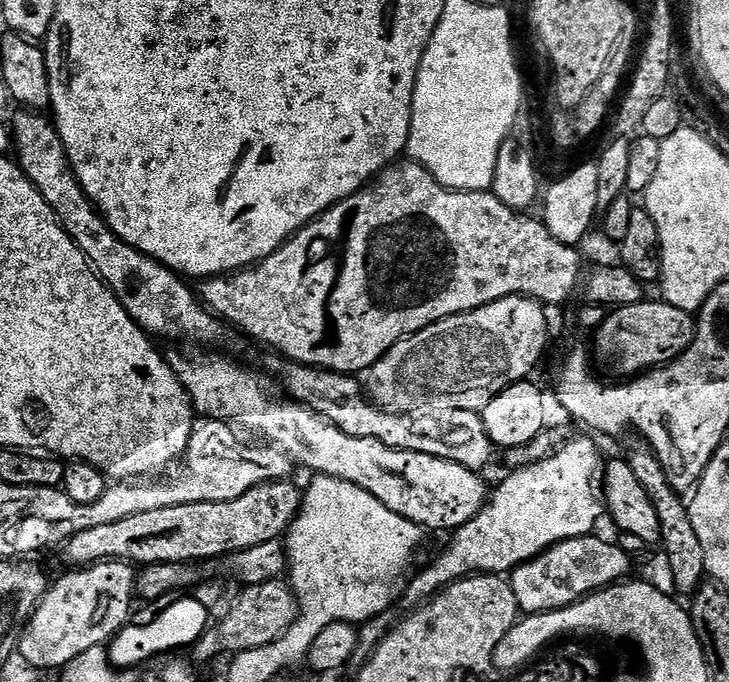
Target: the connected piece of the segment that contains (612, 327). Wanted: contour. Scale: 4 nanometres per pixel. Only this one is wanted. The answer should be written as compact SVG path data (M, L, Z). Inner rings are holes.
M645 298L634 306L617 308L605 315L594 332L596 356L620 378L635 378L654 368L671 364L696 340L696 322L691 312L683 312L659 299Z

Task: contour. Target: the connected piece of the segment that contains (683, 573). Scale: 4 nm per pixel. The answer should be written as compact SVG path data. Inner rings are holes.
M639 446L626 456L630 470L634 470L634 478L642 482L642 490L656 505L658 522L660 523L660 544L662 552L669 556L674 570L674 586L680 596L691 597L700 589L706 580L706 558L702 554L702 542L698 542L698 534L694 534L694 522L690 522L688 504L681 493L674 491L666 478L666 470L660 459L653 454L651 448Z

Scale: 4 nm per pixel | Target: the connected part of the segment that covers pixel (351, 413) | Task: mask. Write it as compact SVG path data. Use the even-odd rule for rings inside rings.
M285 363L284 368L284 388L289 397L295 400L297 404L305 404L307 408L313 408L318 414L322 414L338 430L350 434L354 438L378 438L386 442L386 446L397 448L398 450L414 450L418 454L434 454L438 458L446 458L466 466L471 472L483 473L484 467L492 460L492 455L498 452L495 444L492 443L490 434L486 434L484 426L484 417L480 412L471 412L470 410L452 409L437 415L437 420L431 420L428 414L405 414L403 412L387 412L384 408L379 408L376 404L369 402L362 395L362 388L355 384L353 377L348 374L330 372L322 368L314 368L307 364Z

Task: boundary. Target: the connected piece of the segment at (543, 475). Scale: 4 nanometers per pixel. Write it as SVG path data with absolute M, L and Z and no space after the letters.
M580 436L577 440L569 439L560 445L551 456L529 464L523 468L511 471L508 477L501 482L491 493L490 499L480 513L470 522L455 529L454 540L448 549L433 562L429 568L411 577L410 583L402 593L403 603L420 606L433 599L437 594L455 584L457 580L464 580L468 576L477 574L510 574L520 564L532 560L558 542L566 542L570 538L590 536L597 531L596 523L606 512L604 499L604 470L605 457L600 457L596 444L586 437Z

